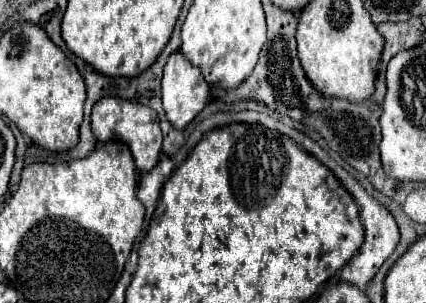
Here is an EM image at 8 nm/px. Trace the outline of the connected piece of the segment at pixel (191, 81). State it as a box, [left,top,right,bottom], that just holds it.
[161,51,209,129]

